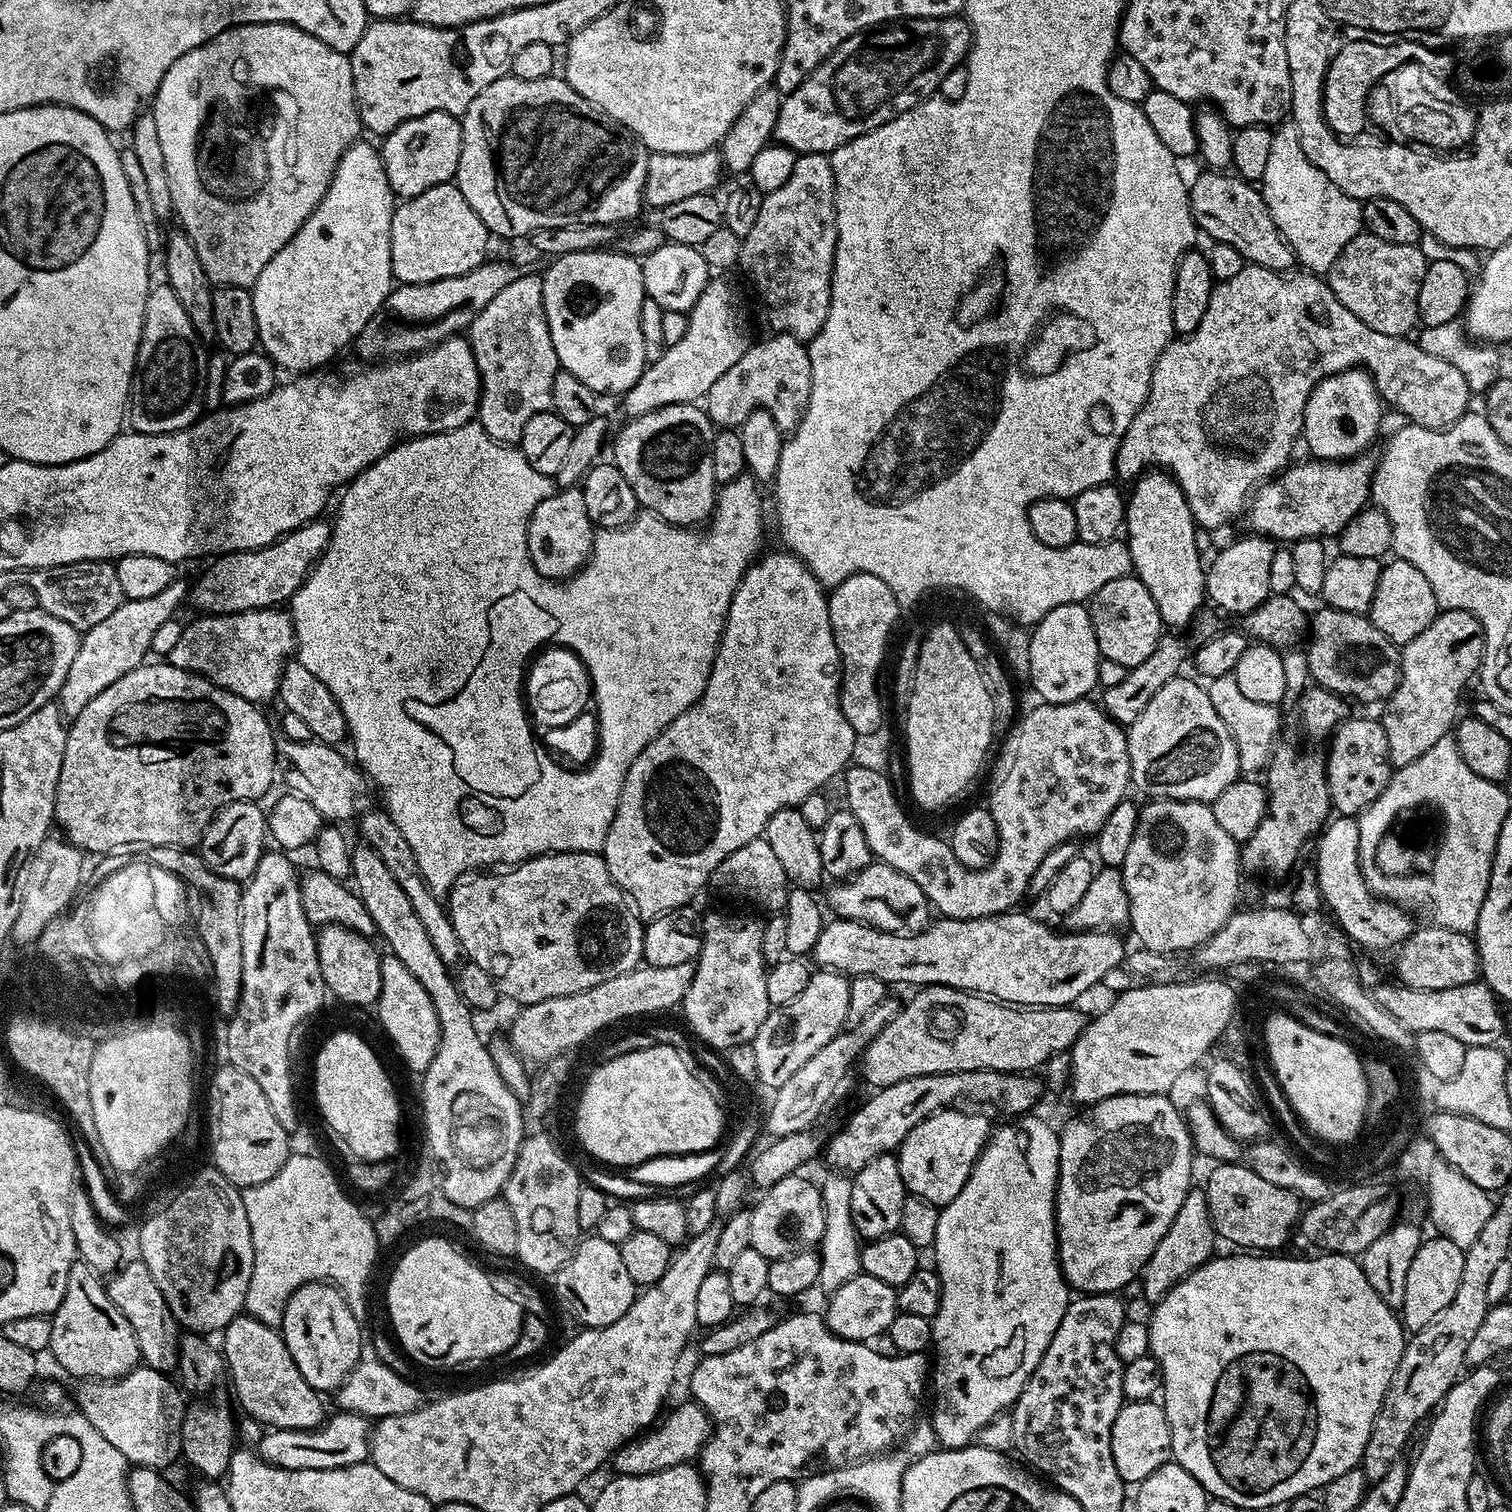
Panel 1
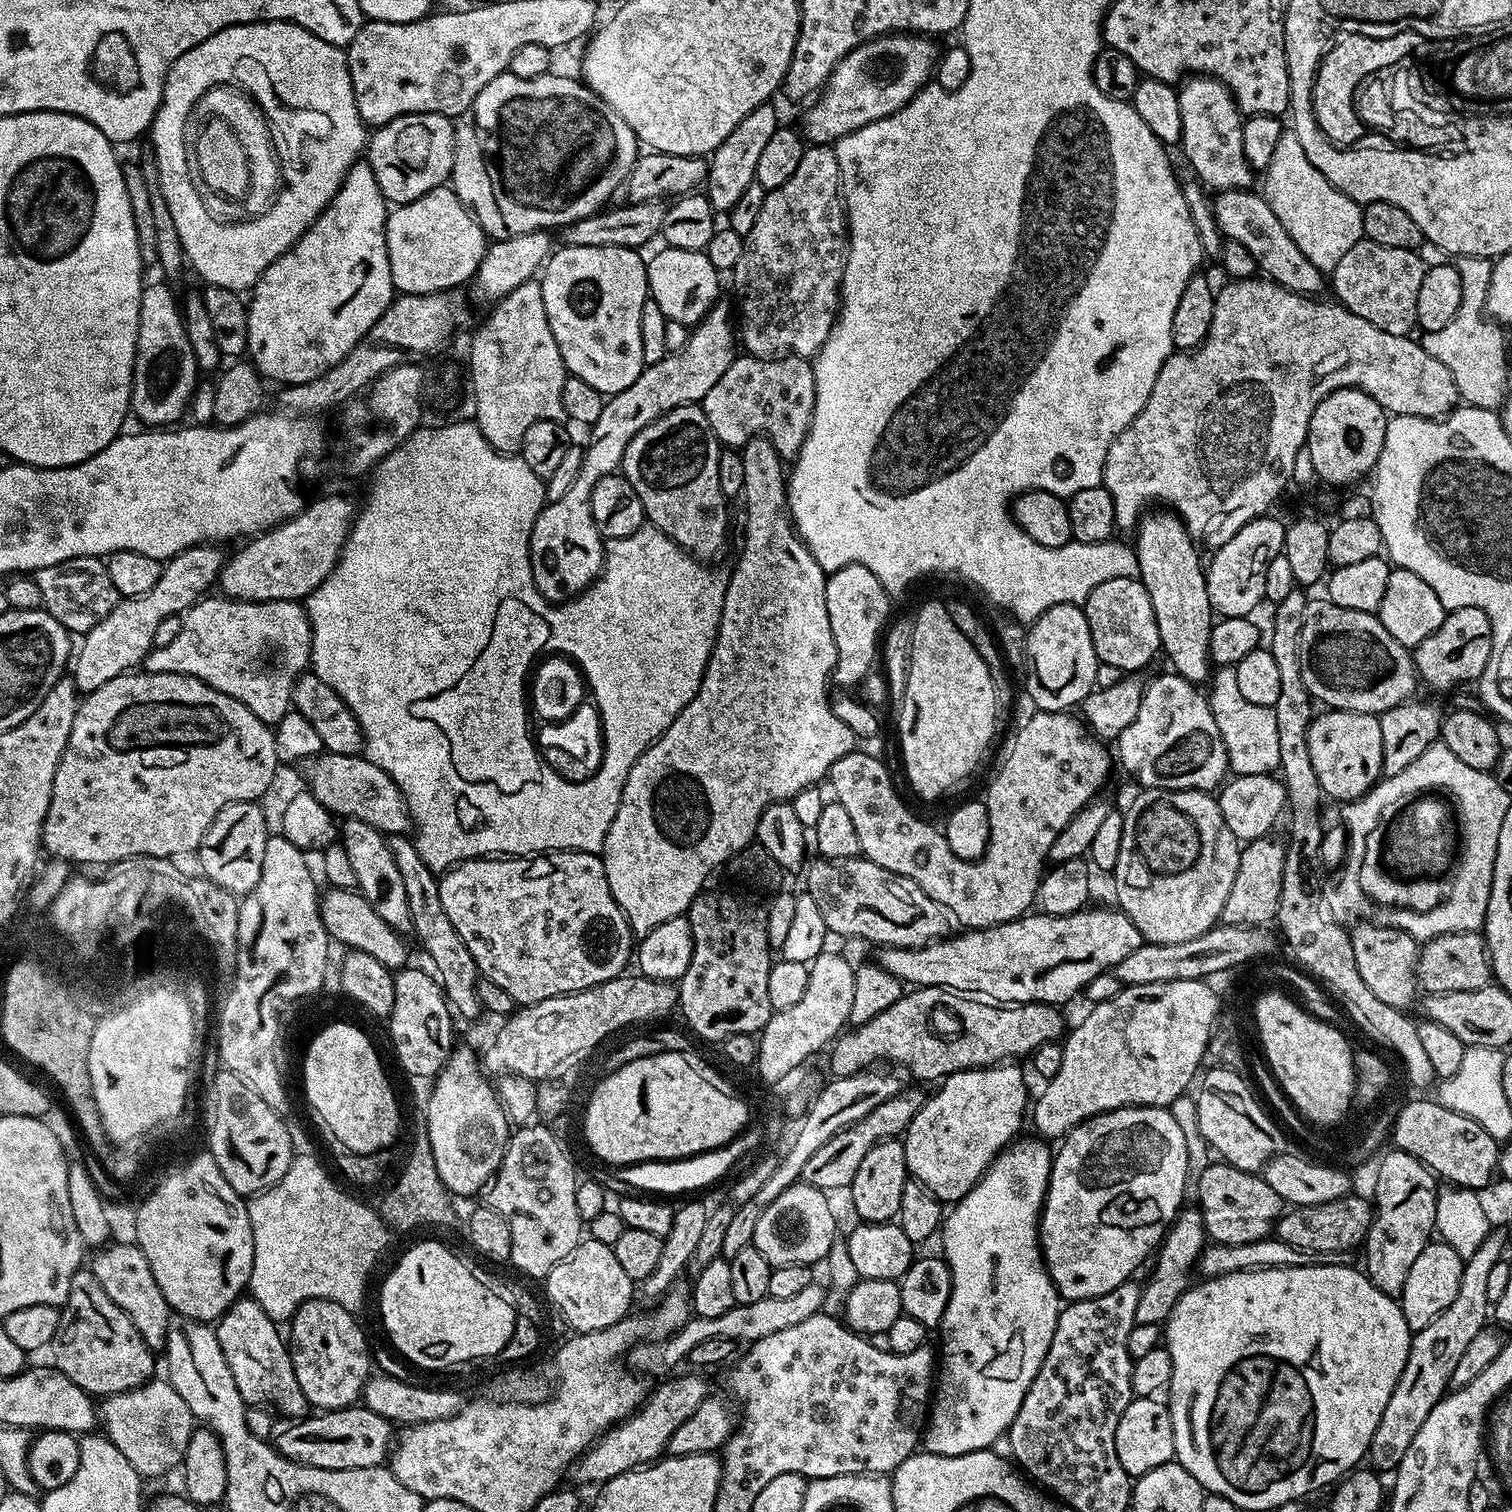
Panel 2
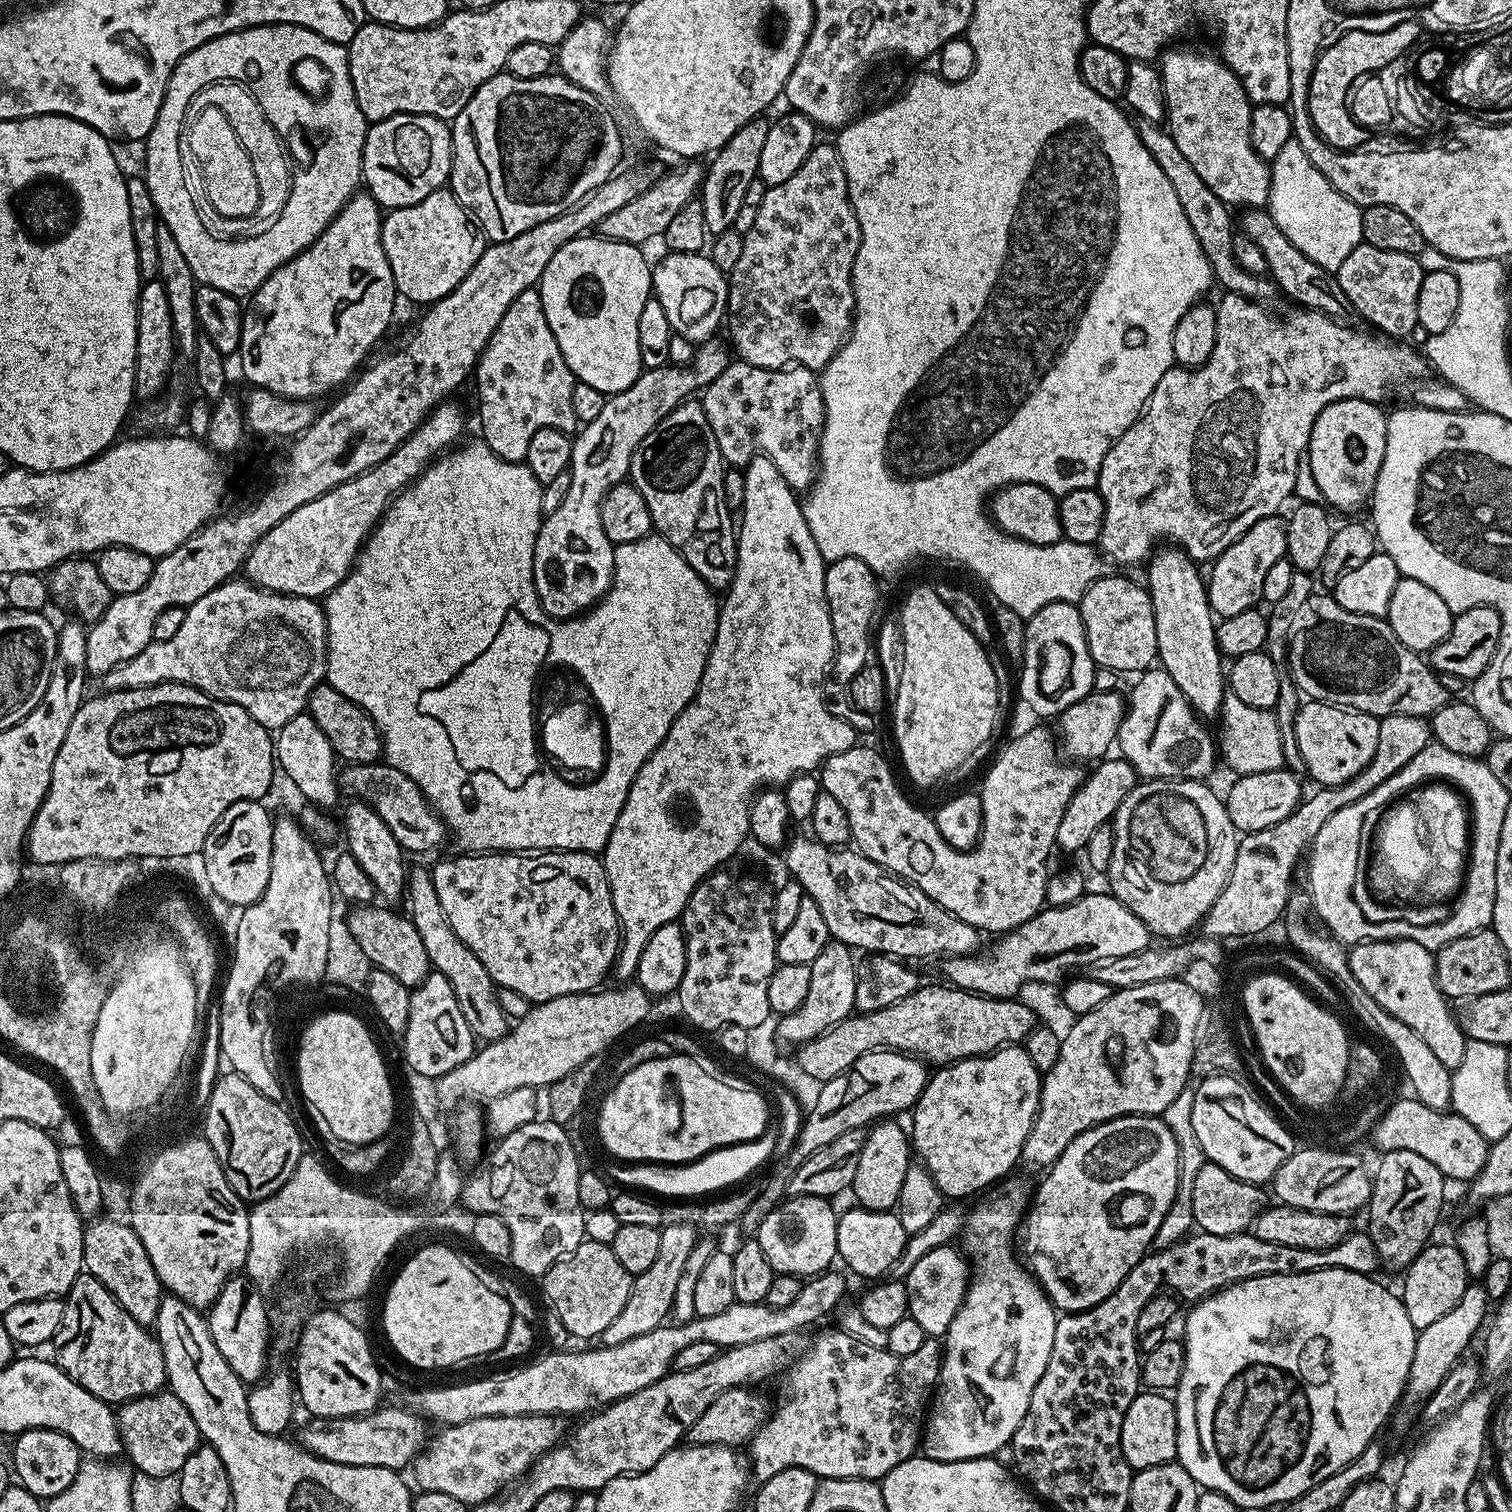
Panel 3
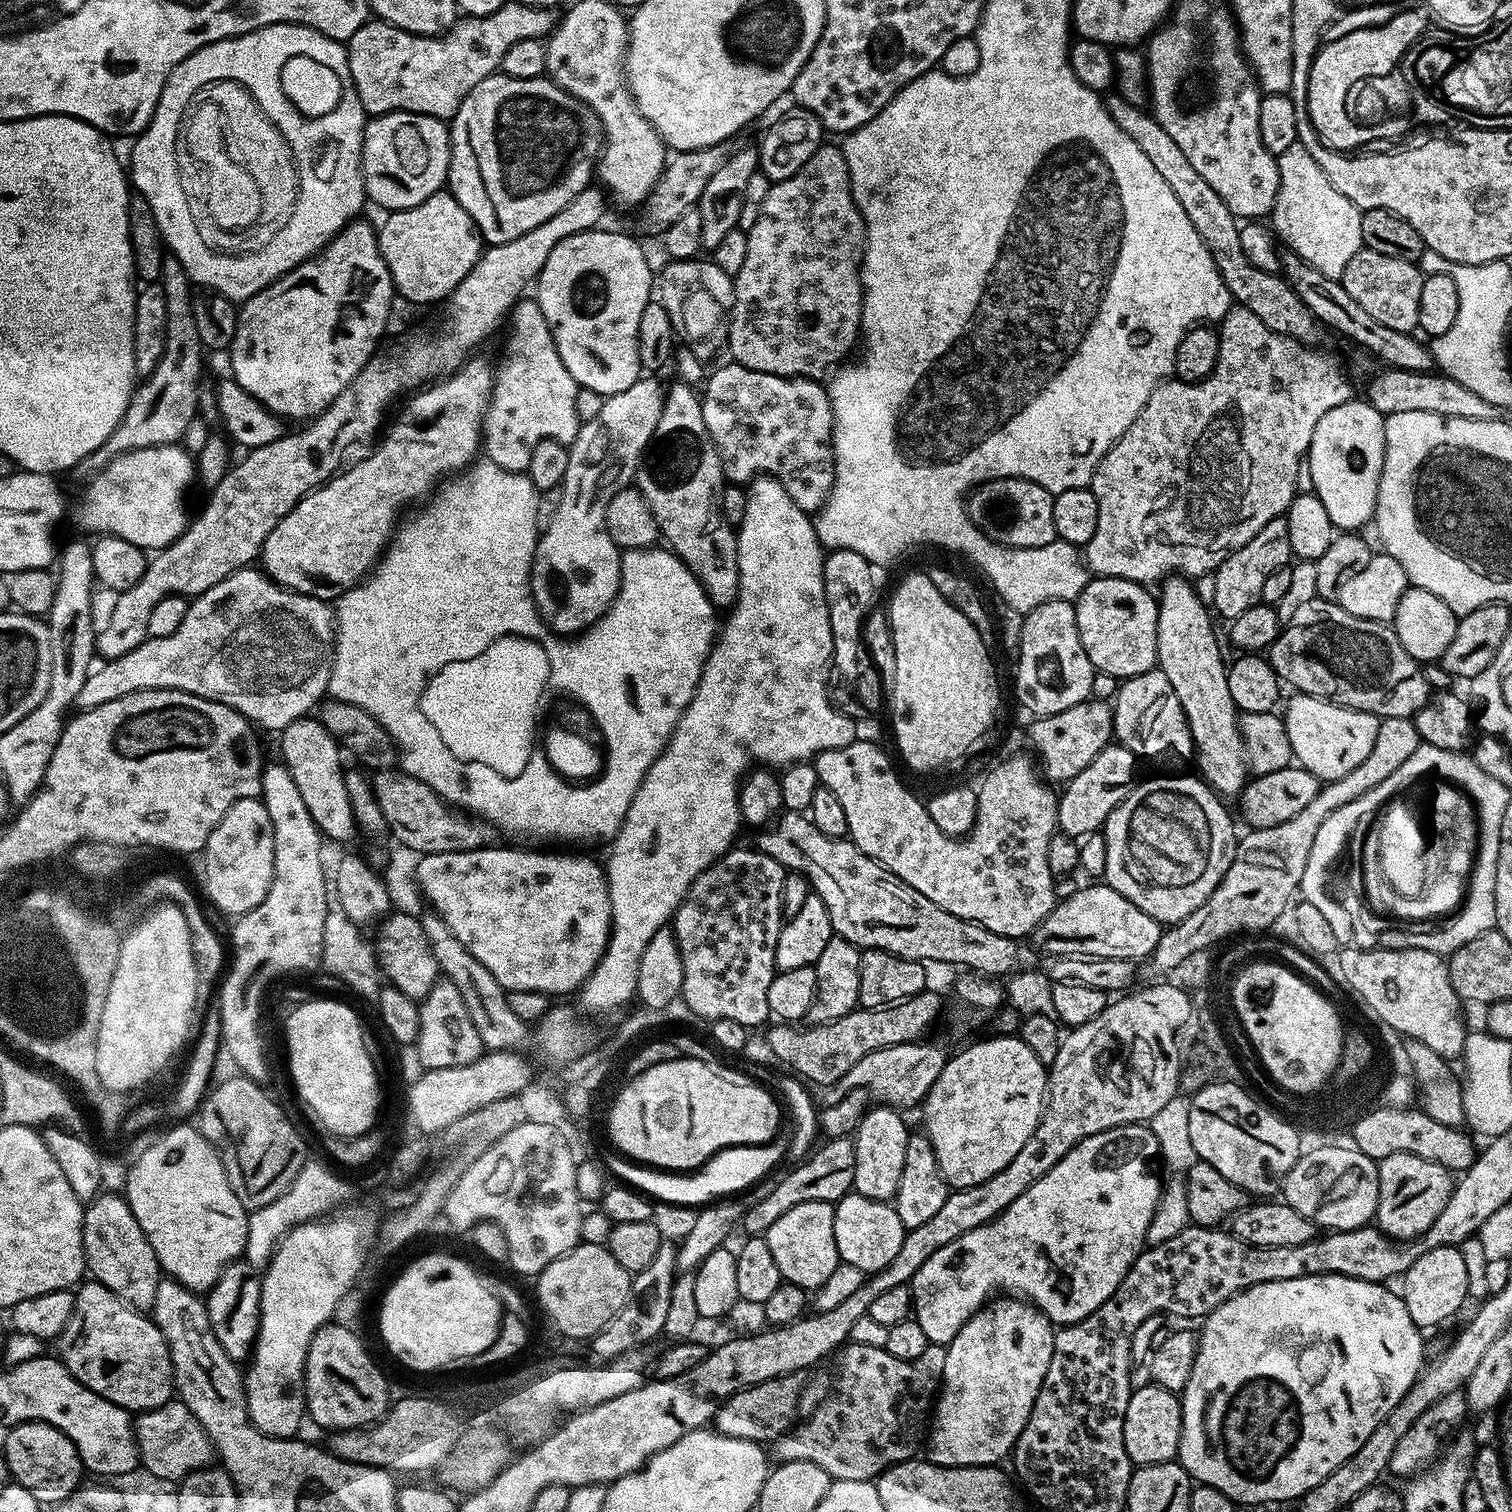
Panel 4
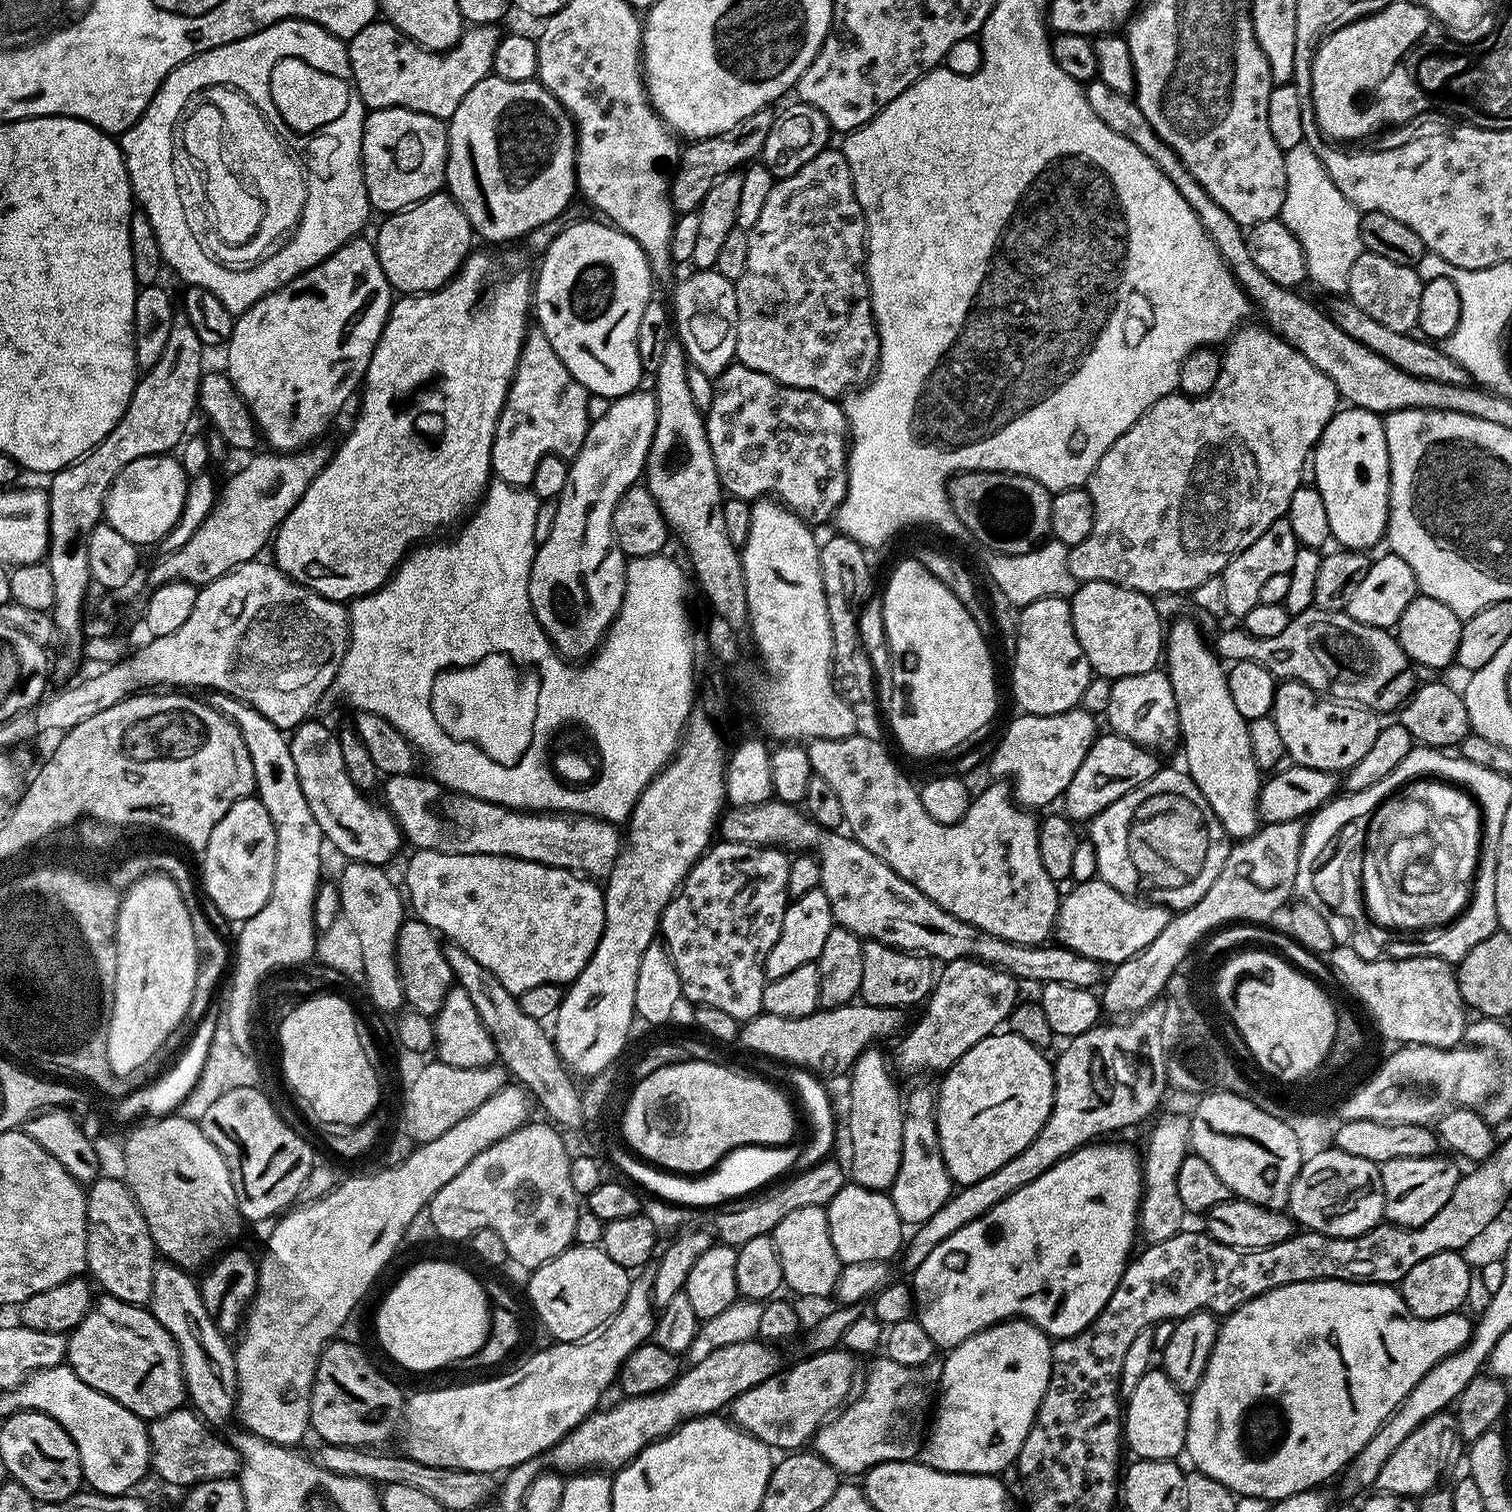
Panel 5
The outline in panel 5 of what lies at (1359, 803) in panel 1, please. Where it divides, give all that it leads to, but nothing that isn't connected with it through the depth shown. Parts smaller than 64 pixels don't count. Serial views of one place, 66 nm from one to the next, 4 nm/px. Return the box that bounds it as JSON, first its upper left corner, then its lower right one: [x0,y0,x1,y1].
[1271,680,1382,774]

